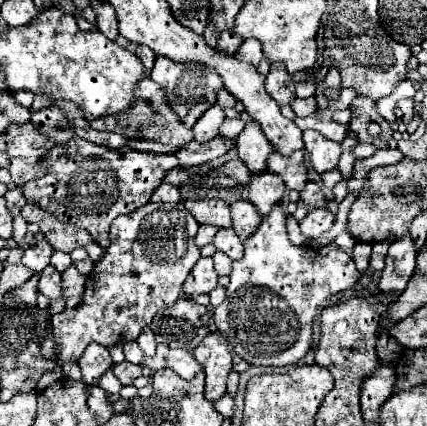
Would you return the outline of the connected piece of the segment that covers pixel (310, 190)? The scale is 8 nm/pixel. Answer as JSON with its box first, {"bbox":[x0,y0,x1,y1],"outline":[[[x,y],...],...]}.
{"bbox":[299,181,323,207],"outline":[[[309,181],[305,185],[305,189],[299,193],[299,197],[307,207],[321,207],[321,201],[323,201],[321,187],[317,183],[313,183],[313,181]]]}

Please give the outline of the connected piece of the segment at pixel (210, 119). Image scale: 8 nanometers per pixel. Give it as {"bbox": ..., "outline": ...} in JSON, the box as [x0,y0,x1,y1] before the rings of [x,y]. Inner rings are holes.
{"bbox":[193,103,225,143],"outline":[[[217,103],[211,105],[211,107],[205,111],[205,115],[195,123],[195,127],[193,127],[193,139],[199,141],[199,143],[211,141],[213,137],[217,137],[223,119],[225,119],[223,109],[221,109]]]}

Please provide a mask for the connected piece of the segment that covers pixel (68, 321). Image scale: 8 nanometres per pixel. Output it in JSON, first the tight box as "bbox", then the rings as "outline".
{"bbox":[51,203,201,363],"outline":[[[145,203],[143,207],[135,209],[133,213],[129,215],[121,215],[119,219],[115,219],[111,223],[111,231],[109,231],[109,247],[105,249],[105,253],[101,255],[101,259],[93,265],[91,273],[87,275],[87,283],[85,283],[85,293],[83,293],[83,301],[75,307],[75,309],[63,309],[61,313],[53,313],[51,317],[51,325],[53,325],[53,335],[55,335],[55,351],[57,351],[57,357],[61,363],[67,363],[67,361],[79,361],[79,357],[83,355],[87,343],[99,343],[103,347],[111,347],[111,345],[117,345],[117,343],[125,343],[125,341],[135,341],[139,337],[139,333],[143,331],[143,327],[147,327],[151,323],[151,319],[159,313],[159,309],[165,309],[165,307],[171,307],[179,295],[181,295],[181,287],[183,287],[183,281],[187,279],[187,275],[191,273],[193,265],[197,263],[197,259],[201,257],[199,253],[199,247],[195,247],[195,233],[199,229],[199,223],[195,221],[195,217],[183,207],[183,203],[175,203],[175,207],[171,207],[169,203]]]}

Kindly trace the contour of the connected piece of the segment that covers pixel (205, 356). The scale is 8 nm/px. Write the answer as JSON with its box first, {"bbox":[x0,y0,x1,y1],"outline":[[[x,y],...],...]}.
{"bbox":[193,333,231,401],"outline":[[[209,333],[199,347],[193,349],[193,355],[203,365],[207,375],[205,397],[209,401],[217,401],[227,389],[227,373],[231,369],[231,351],[227,339],[221,333]]]}

